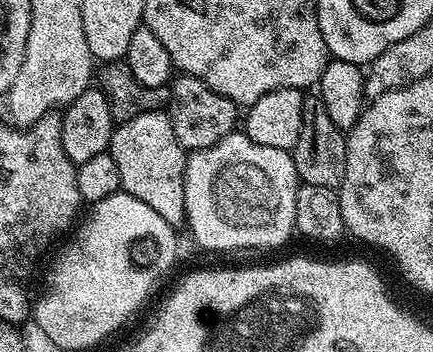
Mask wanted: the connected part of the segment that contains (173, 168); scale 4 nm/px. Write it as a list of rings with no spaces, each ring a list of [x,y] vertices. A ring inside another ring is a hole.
[[[155,109],[154,111],[146,111],[142,115],[134,115],[134,119],[129,121],[119,122],[112,130],[112,138],[109,141],[107,152],[118,167],[118,179],[123,192],[134,195],[134,199],[142,199],[142,203],[146,203],[146,207],[151,207],[158,215],[162,215],[162,219],[166,219],[166,223],[173,227],[185,224],[184,162],[186,151],[174,135],[167,112]]]

